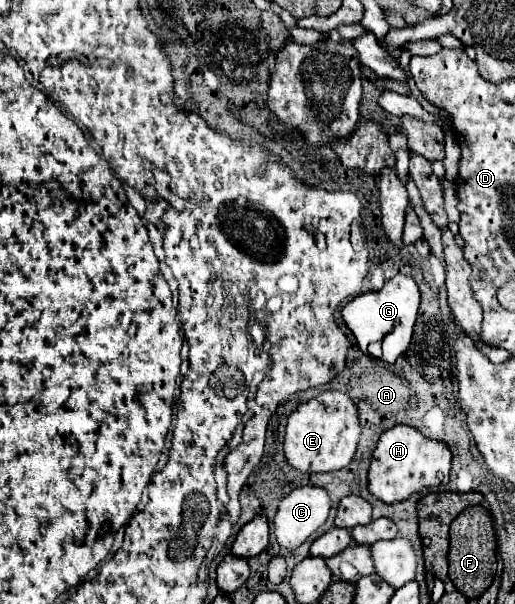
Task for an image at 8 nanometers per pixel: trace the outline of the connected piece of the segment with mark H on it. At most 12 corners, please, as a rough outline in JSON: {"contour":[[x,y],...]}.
{"contour":[[408,425],[384,431],[368,491],[398,503],[448,483],[452,453]]}

